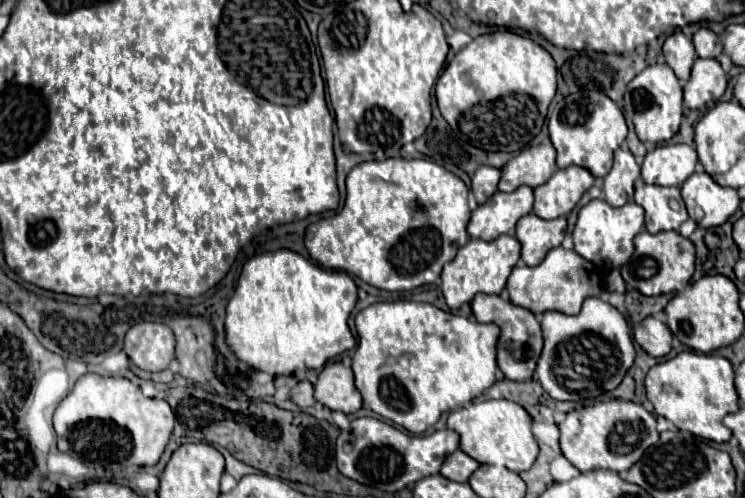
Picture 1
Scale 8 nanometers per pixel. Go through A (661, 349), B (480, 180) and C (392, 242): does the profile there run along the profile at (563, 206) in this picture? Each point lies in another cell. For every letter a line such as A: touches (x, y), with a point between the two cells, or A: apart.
A: apart
B: apart
C: apart

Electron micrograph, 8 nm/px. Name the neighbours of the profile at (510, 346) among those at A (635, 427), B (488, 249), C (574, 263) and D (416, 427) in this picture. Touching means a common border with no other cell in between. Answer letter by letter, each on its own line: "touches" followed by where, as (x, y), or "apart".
A: apart
B: touches (485, 293)
C: touches (520, 305)
D: touches (497, 341)

